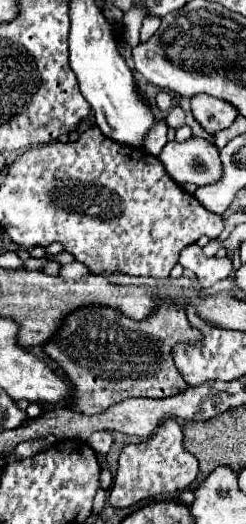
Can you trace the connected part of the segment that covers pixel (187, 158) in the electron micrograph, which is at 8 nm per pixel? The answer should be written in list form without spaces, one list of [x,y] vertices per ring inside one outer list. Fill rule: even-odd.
[[[195,137],[183,143],[165,145],[159,161],[163,163],[165,171],[181,185],[211,185],[217,183],[223,173],[217,147],[205,139]]]

